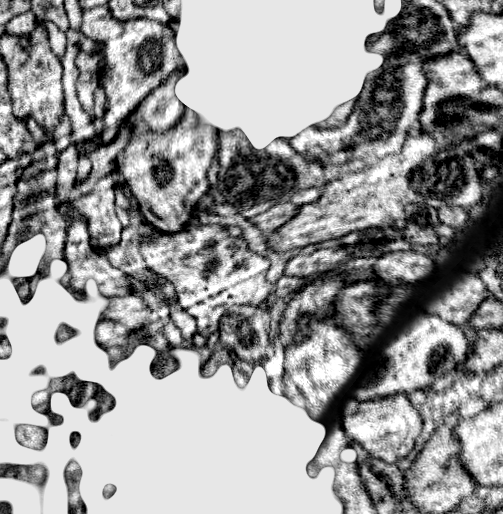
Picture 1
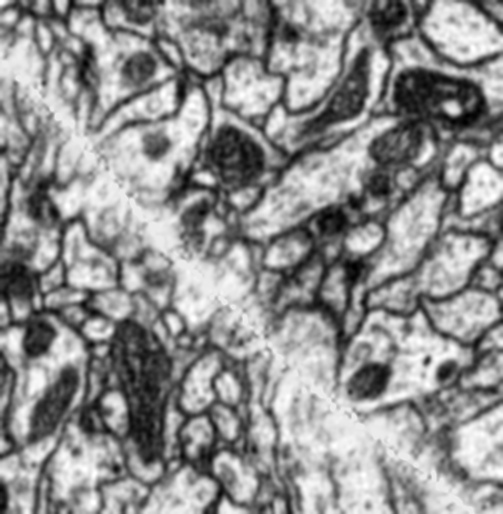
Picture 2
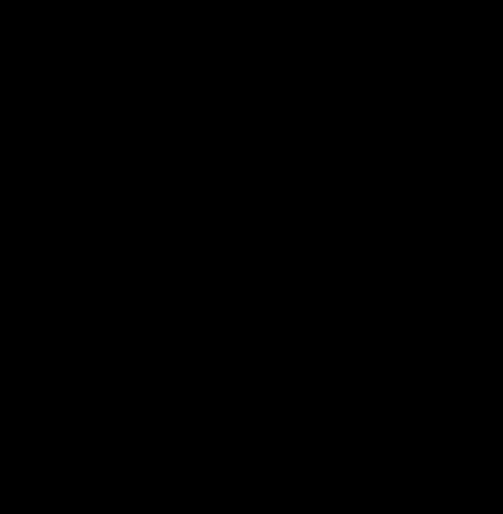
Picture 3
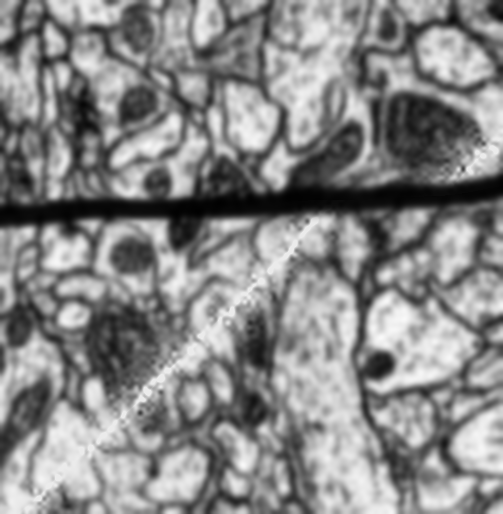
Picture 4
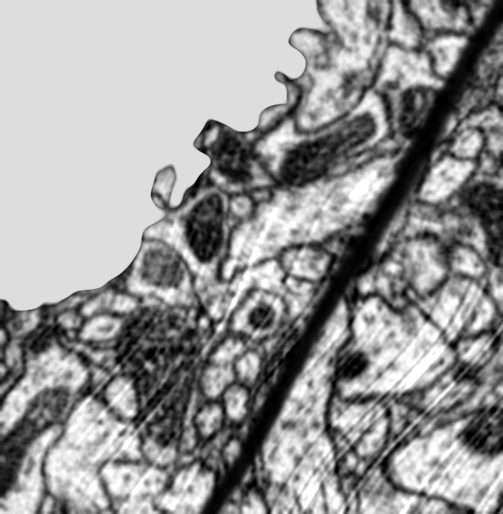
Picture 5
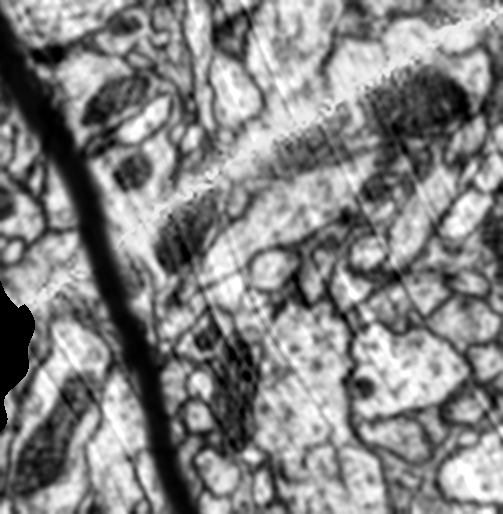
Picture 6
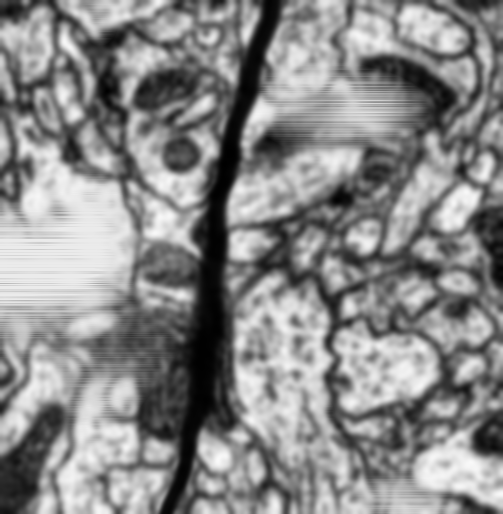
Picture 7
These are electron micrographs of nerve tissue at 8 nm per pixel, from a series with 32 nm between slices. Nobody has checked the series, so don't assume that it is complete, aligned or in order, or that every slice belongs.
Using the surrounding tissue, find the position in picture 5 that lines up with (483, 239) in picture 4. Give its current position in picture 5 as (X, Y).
(456, 251)

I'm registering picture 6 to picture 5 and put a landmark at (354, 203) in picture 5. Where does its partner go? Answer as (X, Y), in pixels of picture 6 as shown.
(341, 196)

